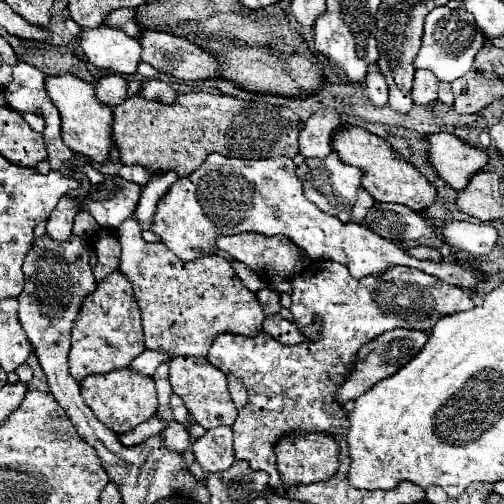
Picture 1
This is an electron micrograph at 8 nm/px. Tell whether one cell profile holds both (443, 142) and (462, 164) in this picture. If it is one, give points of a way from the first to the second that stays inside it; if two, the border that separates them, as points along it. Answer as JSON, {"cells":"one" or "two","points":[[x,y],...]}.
{"cells":"one","points":[[447,157]]}

